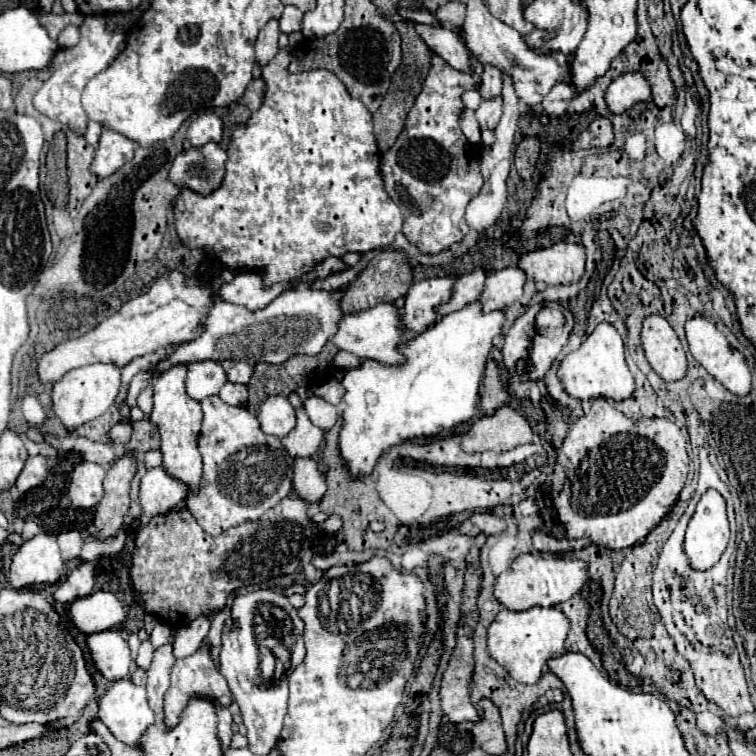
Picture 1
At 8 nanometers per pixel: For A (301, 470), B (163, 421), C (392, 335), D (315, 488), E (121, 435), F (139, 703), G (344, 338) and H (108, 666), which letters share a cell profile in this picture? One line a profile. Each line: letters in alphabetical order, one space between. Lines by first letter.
A D
B
C G
E
F
H

